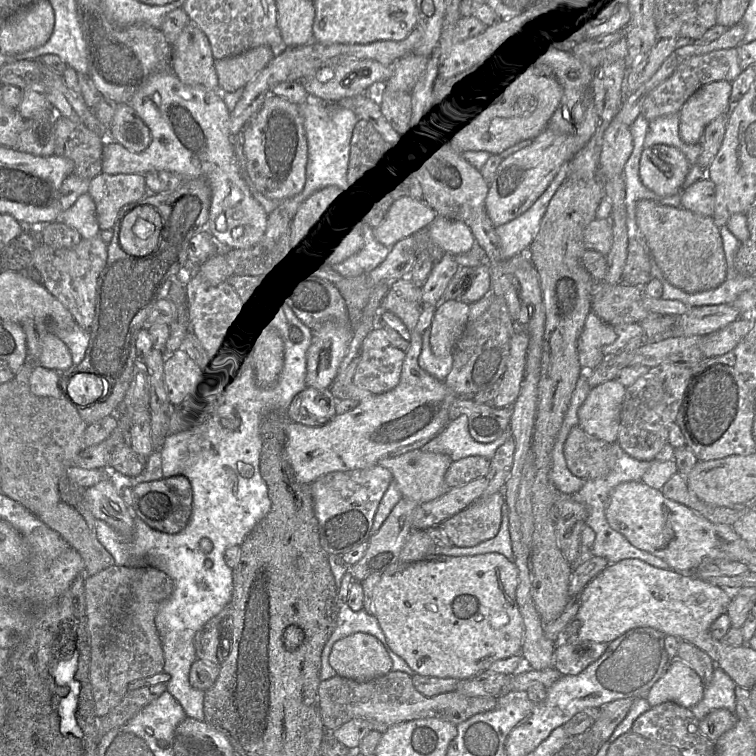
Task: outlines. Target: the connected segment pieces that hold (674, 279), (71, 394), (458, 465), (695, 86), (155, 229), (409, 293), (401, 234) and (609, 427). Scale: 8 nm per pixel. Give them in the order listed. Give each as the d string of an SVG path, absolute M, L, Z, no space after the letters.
M642 199L636 204L635 229L632 231L645 239L659 269L672 286L695 294L715 289L725 281L725 252L720 228L713 217Z
M76 373L60 383L64 395L72 402L89 404L103 391L103 380L95 374Z
M468 456L453 461L445 473L449 488L461 487L469 482L487 476L491 460L482 456Z
M736 48L713 51L684 60L669 78L656 86L646 97L641 114L650 122L659 117L679 113L686 100L702 86L715 82L733 82L741 73Z
M140 205L123 219L119 233L121 247L130 255L151 254L160 242L162 218L151 206Z
M405 277L390 283L381 308L398 316L409 332L415 330L422 335L430 328L436 307L424 303L422 288Z
M400 198L389 206L372 233L379 243L390 248L399 240L426 229L437 217L422 199Z
M616 380L592 388L578 410L579 426L598 440L615 443L625 391L626 388Z

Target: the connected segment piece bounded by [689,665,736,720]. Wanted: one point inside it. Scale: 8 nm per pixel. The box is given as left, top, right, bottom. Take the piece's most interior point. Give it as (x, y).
(720, 693)

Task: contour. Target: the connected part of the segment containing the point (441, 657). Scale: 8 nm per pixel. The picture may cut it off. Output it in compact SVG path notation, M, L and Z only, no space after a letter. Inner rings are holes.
M500 553L471 556L435 554L409 562L397 562L380 575L373 590L376 617L391 650L417 674L468 679L488 670L495 661L519 654L524 624L516 599L519 584L514 561Z

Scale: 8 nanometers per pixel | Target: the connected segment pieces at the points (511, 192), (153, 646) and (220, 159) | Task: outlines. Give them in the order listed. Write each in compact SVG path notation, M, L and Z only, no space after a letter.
M547 127L536 138L506 149L489 185L485 210L494 227L506 224L525 213L545 192L560 167L570 162L587 143L580 137L555 134Z
M113 564L96 574L86 574L84 598L91 648L90 680L97 718L103 718L120 704L131 683L164 671L165 659L156 615L161 603L173 591L173 580L150 566Z
M167 70L153 74L134 94L129 105L149 127L152 136L151 144L144 151L135 153L114 140L106 140L103 149L102 173L145 175L151 171L167 170L181 175L185 180L204 178L211 189L211 205L206 229L212 234L216 243L232 249L249 248L257 244L266 231L269 216L242 177L234 148L234 138L229 129L231 112L222 93L202 86L184 84L172 70Z

